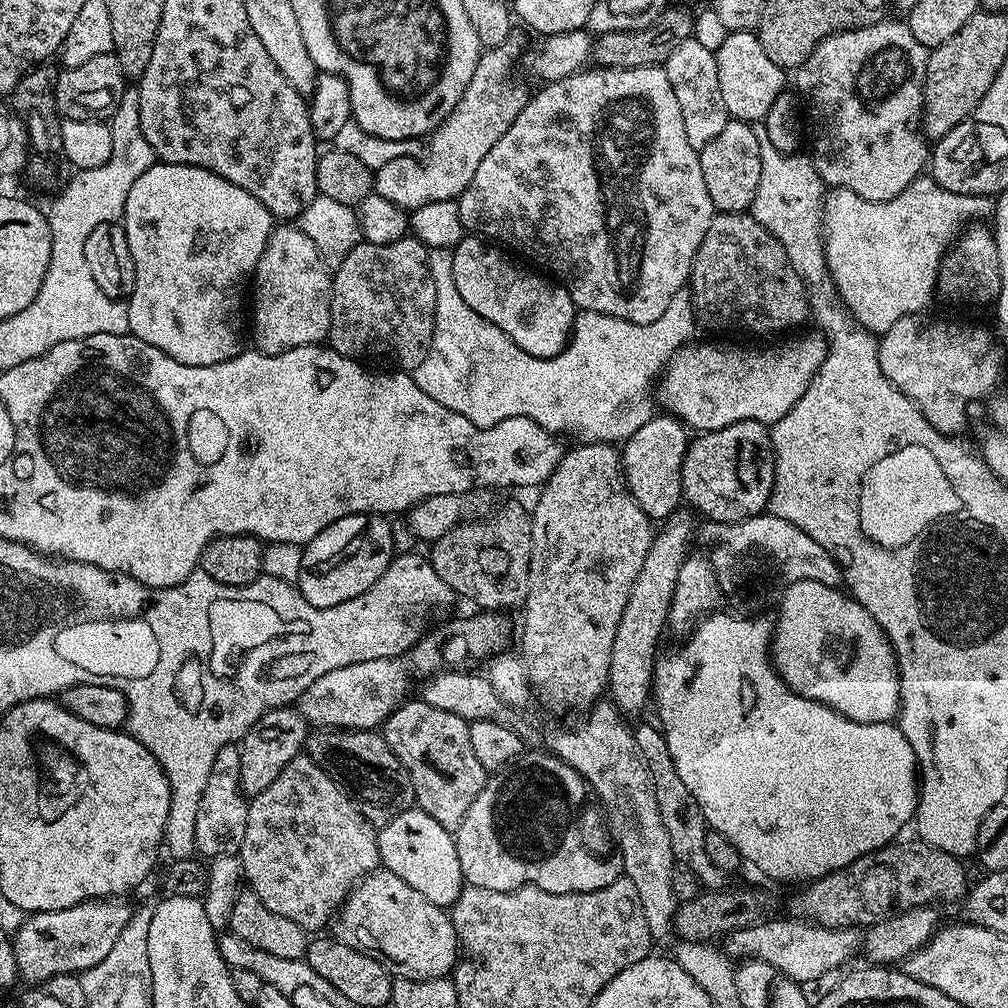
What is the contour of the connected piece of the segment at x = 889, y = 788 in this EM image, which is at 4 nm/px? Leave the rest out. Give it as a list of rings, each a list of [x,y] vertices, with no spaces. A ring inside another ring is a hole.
[[[718,618],[708,620],[707,626],[700,628],[700,633],[689,635],[685,640],[681,648],[672,648],[664,653],[661,651],[655,657],[650,696],[654,704],[656,700],[656,712],[660,715],[658,724],[666,738],[670,758],[674,758],[678,778],[686,782],[686,790],[690,790],[694,802],[698,802],[705,825],[711,831],[722,834],[722,838],[727,838],[730,846],[740,851],[741,861],[748,863],[749,860],[758,871],[765,872],[772,880],[811,882],[836,872],[842,866],[850,866],[850,862],[879,848],[885,848],[899,837],[896,835],[907,824],[909,827],[913,823],[918,799],[918,765],[914,750],[902,734],[899,723],[859,724],[822,702],[791,692],[772,666],[772,635],[766,626],[736,627],[732,622]]]

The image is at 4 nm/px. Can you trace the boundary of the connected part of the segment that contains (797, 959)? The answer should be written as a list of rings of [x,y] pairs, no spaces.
[[[787,918],[788,920],[767,920],[761,919],[759,922],[739,928],[736,932],[729,932],[726,937],[726,952],[733,961],[743,962],[746,960],[761,960],[766,962],[777,973],[789,980],[796,981],[803,986],[814,978],[822,978],[822,974],[827,974],[835,968],[843,969],[844,963],[862,948],[862,936],[856,928],[827,928],[821,924],[813,924],[811,920],[803,918]]]

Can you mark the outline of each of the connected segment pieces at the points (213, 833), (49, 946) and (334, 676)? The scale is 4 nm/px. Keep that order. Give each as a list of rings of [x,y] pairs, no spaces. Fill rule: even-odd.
[[[227,744],[218,750],[214,766],[210,766],[210,778],[206,778],[206,790],[202,790],[202,802],[198,802],[198,822],[194,822],[196,852],[201,857],[235,856],[246,838],[246,818],[249,801],[240,791],[242,758],[236,744]]]
[[[97,898],[62,910],[31,913],[11,937],[19,975],[43,982],[54,974],[81,974],[98,966],[114,950],[114,942],[133,916],[134,908],[128,902],[124,898]]]
[[[391,656],[374,658],[370,662],[354,662],[350,666],[342,666],[342,670],[330,670],[330,674],[322,674],[318,682],[310,682],[308,689],[300,695],[298,710],[316,730],[379,729],[389,714],[409,695],[404,662],[399,656]]]

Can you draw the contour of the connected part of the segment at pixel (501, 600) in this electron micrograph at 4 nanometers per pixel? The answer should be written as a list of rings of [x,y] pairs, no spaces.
[[[504,504],[485,520],[457,524],[431,545],[432,569],[457,597],[473,600],[480,610],[523,609],[530,578],[532,518],[520,504]]]

